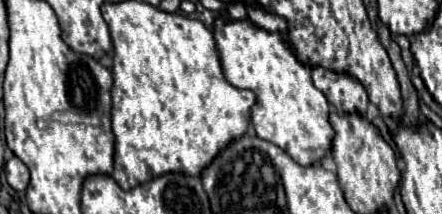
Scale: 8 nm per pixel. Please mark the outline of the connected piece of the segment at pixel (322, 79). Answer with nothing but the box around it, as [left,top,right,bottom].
[311,67,367,113]

